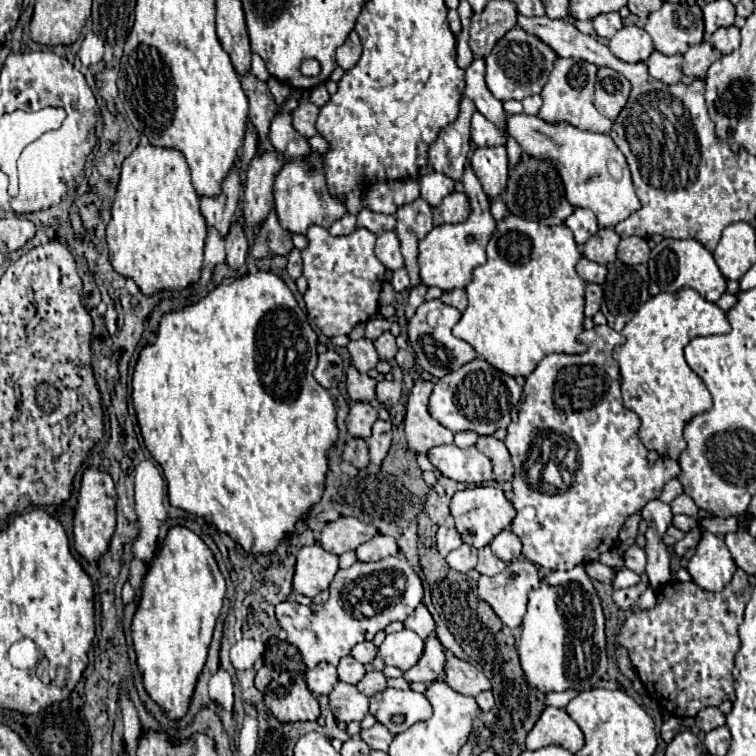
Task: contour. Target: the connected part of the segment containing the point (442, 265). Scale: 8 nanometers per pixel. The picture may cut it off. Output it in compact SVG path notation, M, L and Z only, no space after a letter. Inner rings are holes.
M466 165L462 185L464 185L464 193L470 199L470 217L458 225L438 225L420 241L418 265L420 265L420 279L424 287L438 287L442 291L464 289L472 281L472 271L484 265L486 261L484 249L488 237L492 237L492 229L496 227L496 221L490 215L490 199L482 191L482 185L470 165Z

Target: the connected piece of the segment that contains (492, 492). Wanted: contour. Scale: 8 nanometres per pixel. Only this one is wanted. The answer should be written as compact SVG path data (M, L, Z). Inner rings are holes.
M472 487L472 489L458 491L452 497L450 511L452 511L452 517L456 521L458 533L462 535L462 541L476 547L476 549L484 547L484 545L490 545L492 539L500 531L510 527L512 519L516 517L514 505L506 499L506 495L500 487Z

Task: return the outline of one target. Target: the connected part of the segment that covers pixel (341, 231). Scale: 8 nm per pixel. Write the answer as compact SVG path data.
M346 213L342 219L338 219L338 221L330 227L330 233L332 233L332 235L348 235L348 233L352 233L354 229L356 229L356 217L350 215L350 213Z

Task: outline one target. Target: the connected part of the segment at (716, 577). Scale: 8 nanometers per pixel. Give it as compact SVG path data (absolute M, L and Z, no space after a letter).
M702 529L702 539L696 553L688 561L688 573L694 583L706 591L720 591L732 579L736 563L724 543L722 535L712 535Z

